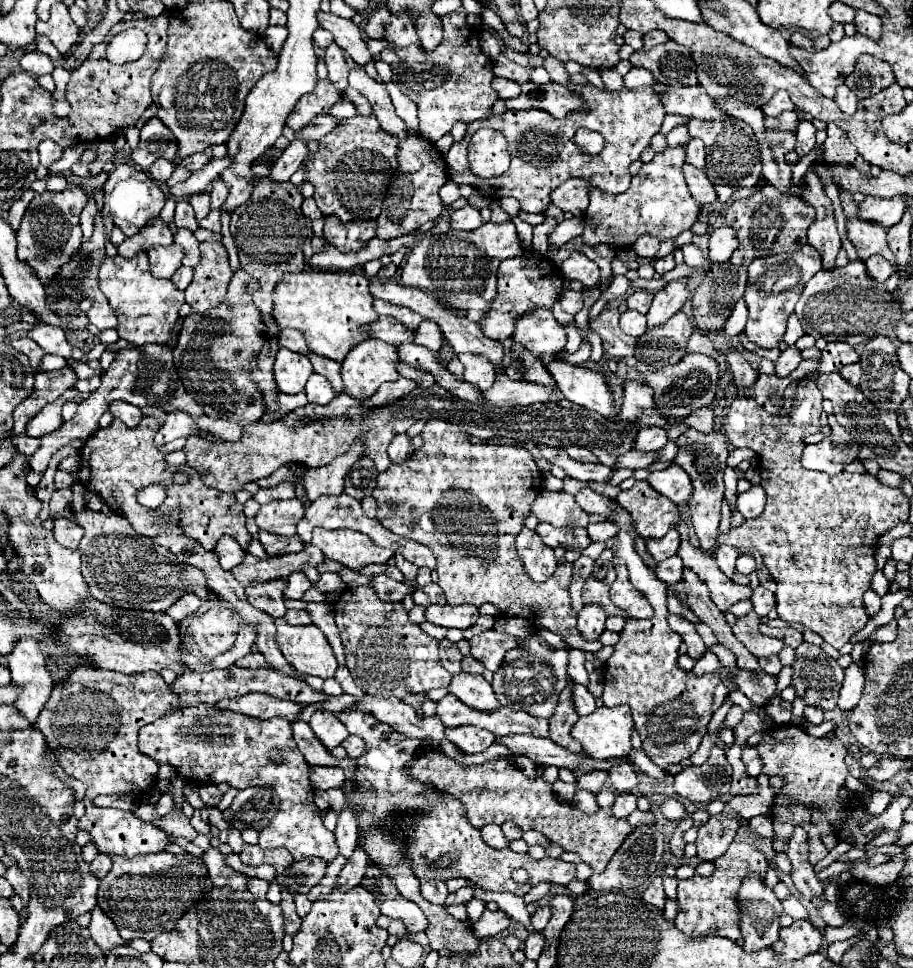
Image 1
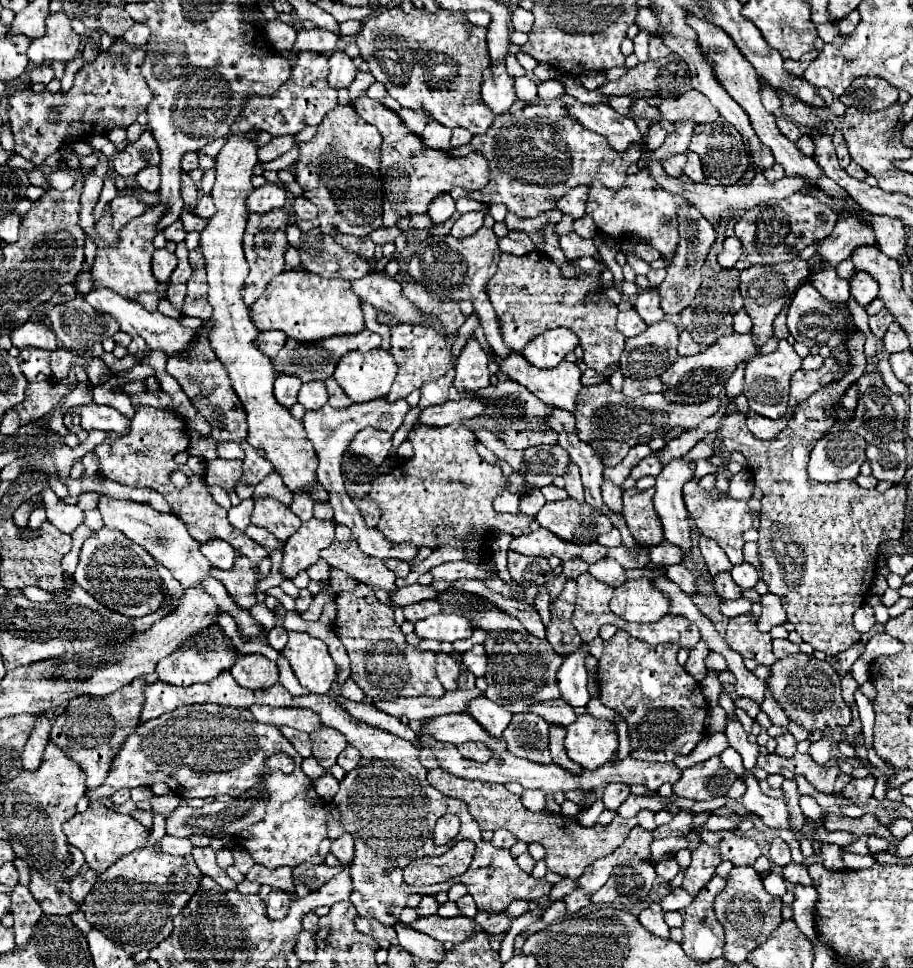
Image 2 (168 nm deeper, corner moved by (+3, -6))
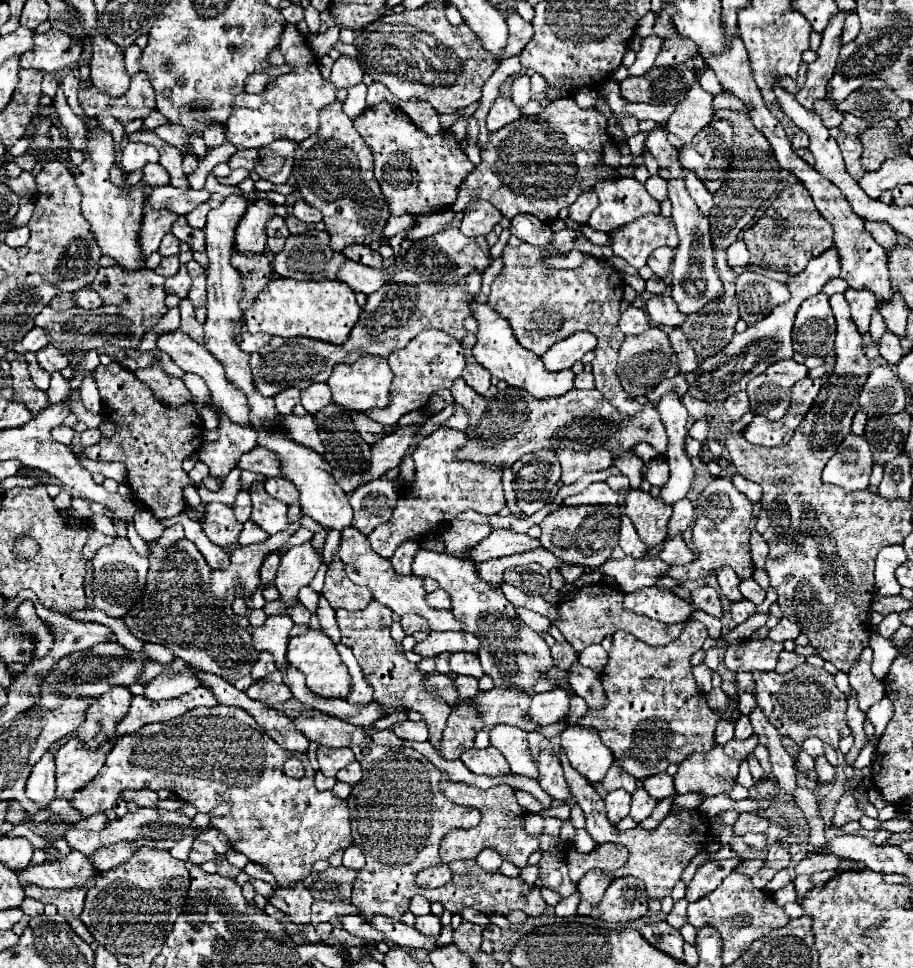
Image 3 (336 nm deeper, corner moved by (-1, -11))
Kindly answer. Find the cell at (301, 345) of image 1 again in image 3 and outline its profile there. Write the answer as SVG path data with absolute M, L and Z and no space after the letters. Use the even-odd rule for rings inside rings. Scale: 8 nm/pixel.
M244 330L240 334L240 348L244 348L244 352L252 354L252 352L258 352L260 348L268 346L270 340L272 340L272 336L268 336L268 334L250 334L248 330Z

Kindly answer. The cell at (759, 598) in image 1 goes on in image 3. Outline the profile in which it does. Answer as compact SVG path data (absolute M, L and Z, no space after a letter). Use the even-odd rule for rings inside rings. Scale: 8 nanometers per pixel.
M780 618L780 622L770 630L768 638L774 642L784 642L784 640L794 640L800 634L800 626L790 622L788 618Z

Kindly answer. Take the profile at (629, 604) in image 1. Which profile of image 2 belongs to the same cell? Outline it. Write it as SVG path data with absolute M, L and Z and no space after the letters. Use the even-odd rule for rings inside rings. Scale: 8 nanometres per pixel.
M632 579L614 589L610 609L624 621L654 623L668 615L670 599L648 579Z

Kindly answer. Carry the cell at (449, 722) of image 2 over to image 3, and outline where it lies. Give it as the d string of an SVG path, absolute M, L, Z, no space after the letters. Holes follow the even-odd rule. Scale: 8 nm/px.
M424 720L420 722L402 722L402 724L396 724L392 728L392 732L400 738L406 738L406 740L412 740L412 742L428 742L428 724Z

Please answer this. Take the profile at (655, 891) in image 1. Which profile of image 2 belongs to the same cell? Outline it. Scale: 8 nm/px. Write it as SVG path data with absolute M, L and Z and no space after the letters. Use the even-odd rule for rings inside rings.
M652 903L648 909L644 909L644 911L638 915L638 921L640 921L642 927L648 929L652 935L670 939L670 927L666 925L664 915L662 915L662 907L660 907L658 903Z

